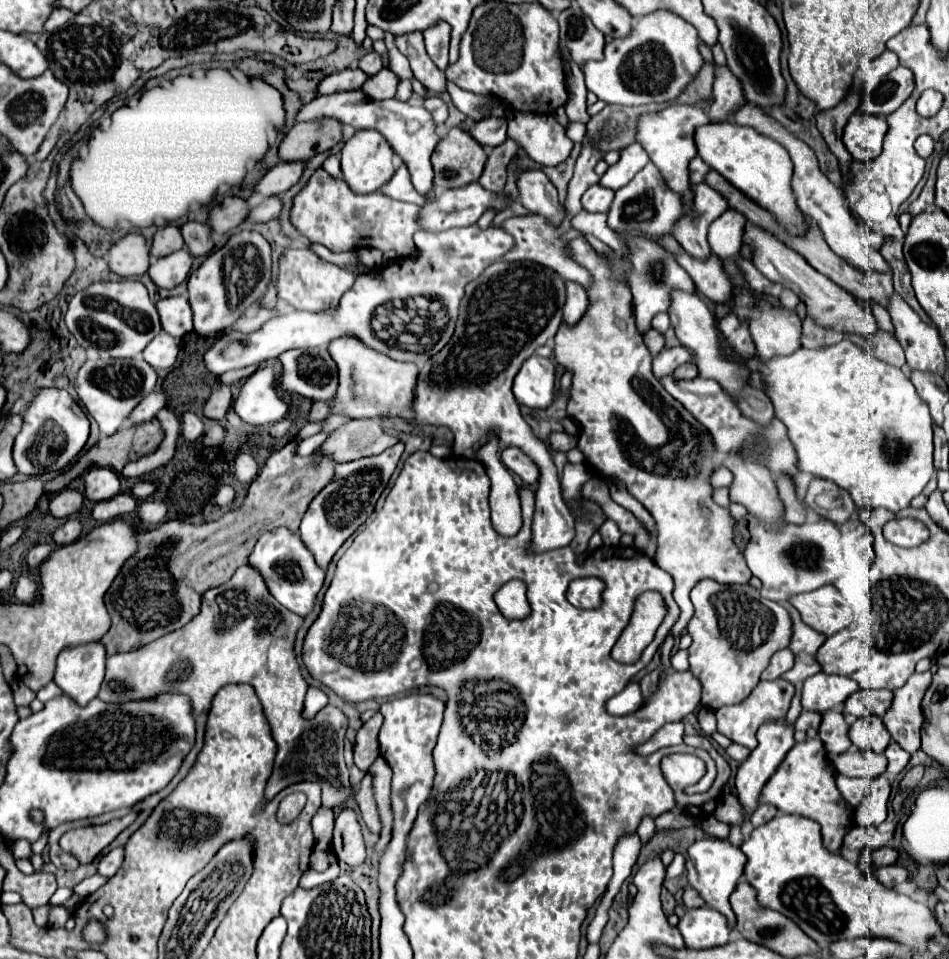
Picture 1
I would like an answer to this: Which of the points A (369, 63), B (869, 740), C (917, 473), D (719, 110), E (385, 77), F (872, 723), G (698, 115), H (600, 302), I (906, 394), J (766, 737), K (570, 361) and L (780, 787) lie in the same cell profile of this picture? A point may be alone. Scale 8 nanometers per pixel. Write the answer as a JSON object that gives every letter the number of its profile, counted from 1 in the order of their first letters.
{"A":1,"B":2,"C":3,"D":4,"E":5,"F":2,"G":6,"H":7,"I":3,"J":8,"K":7,"L":9}

